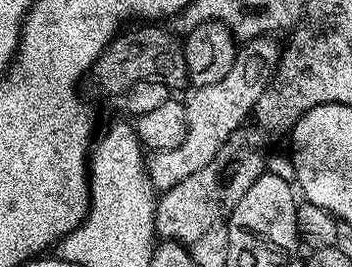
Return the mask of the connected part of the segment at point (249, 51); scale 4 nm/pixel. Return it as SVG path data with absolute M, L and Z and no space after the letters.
M273 37L248 40L238 50L235 65L231 65L223 81L215 81L215 85L190 90L189 99L184 100L189 128L183 141L179 141L175 149L155 151L148 156L147 174L153 182L154 192L170 191L175 185L179 185L179 181L183 181L183 177L199 173L199 169L203 169L203 165L207 165L207 161L211 161L215 153L219 153L219 149L231 137L231 133L249 118L255 101L263 97L263 89L267 89L277 71L279 43L277 47L275 40Z

